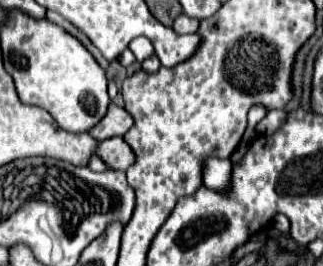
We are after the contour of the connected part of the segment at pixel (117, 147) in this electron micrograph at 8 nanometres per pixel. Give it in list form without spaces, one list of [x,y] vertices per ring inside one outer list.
[[[122,137],[102,141],[96,153],[108,163],[110,169],[116,169],[116,171],[128,171],[128,167],[134,161],[134,151],[130,151],[128,143],[124,143]]]

